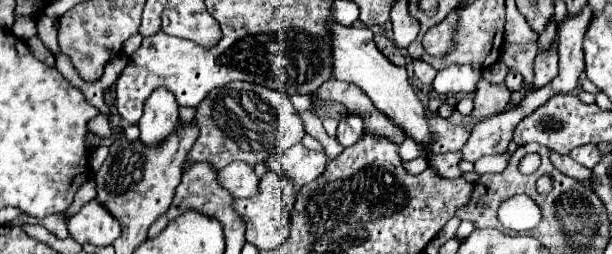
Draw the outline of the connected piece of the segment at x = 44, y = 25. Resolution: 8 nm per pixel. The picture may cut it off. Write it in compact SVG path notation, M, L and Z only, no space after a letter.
M44 16L38 24L38 36L44 40L44 44L48 46L48 50L52 54L56 54L60 48L58 48L58 42L56 42L56 30L58 30L58 20L56 18L50 18L50 16Z

